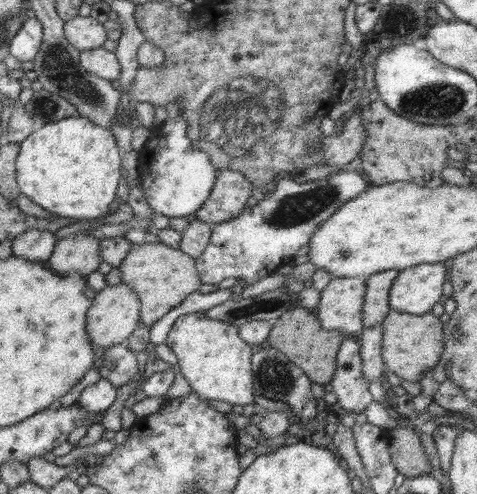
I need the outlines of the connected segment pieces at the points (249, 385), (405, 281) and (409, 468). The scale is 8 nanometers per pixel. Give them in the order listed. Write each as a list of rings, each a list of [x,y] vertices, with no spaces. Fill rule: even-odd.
[[[205,310],[186,313],[173,322],[165,344],[176,354],[180,374],[200,398],[242,407],[252,404],[256,394],[251,358],[257,348],[239,337],[238,326],[208,318]]]
[[[442,263],[420,264],[400,271],[389,290],[392,309],[413,315],[430,313],[436,302],[442,302],[442,284],[448,279],[448,265]]]
[[[396,426],[388,431],[392,464],[406,477],[429,474],[430,463],[420,434],[407,426]]]

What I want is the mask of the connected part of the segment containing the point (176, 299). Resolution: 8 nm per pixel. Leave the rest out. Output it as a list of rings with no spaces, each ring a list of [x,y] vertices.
[[[134,243],[128,256],[117,267],[122,273],[121,282],[135,292],[139,300],[139,324],[151,327],[172,308],[182,304],[186,298],[200,296],[203,288],[196,273],[196,262],[192,257],[176,248],[157,243]]]

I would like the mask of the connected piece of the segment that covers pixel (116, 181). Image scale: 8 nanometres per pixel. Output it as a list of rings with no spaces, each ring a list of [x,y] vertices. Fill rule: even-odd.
[[[71,117],[43,125],[24,139],[20,146],[15,162],[20,193],[53,215],[77,220],[99,218],[107,215],[114,200],[119,200],[125,177],[122,176],[123,167],[117,140],[110,129],[96,126],[84,117]]]

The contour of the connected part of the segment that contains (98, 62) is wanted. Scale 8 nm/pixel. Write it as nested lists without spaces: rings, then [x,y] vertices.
[[[98,47],[92,50],[79,51],[79,53],[79,61],[86,72],[116,83],[120,76],[121,66],[115,51]]]

